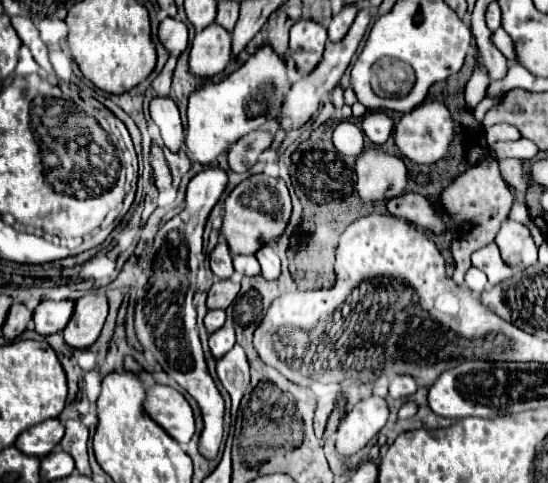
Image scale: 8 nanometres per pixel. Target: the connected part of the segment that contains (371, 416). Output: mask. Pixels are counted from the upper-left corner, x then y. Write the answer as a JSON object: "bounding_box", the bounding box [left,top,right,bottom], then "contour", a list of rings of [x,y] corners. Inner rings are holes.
{"bounding_box":[335,397,387,457],"contour":[[[367,397],[359,401],[347,415],[341,419],[335,437],[335,449],[343,457],[351,457],[361,451],[387,423],[387,403],[381,397]]]}

